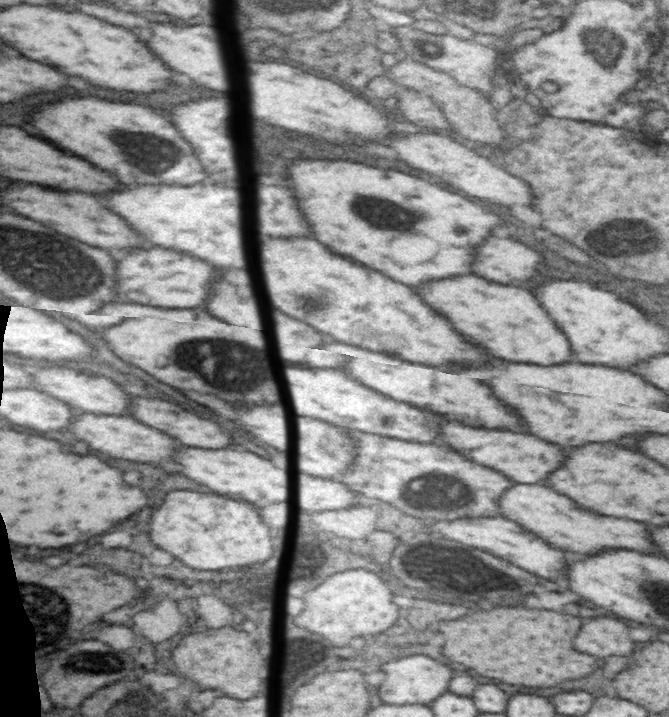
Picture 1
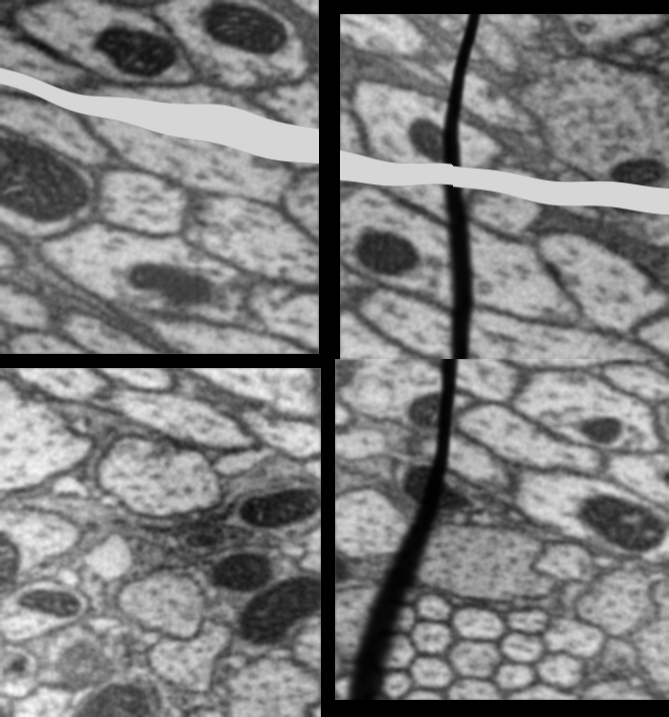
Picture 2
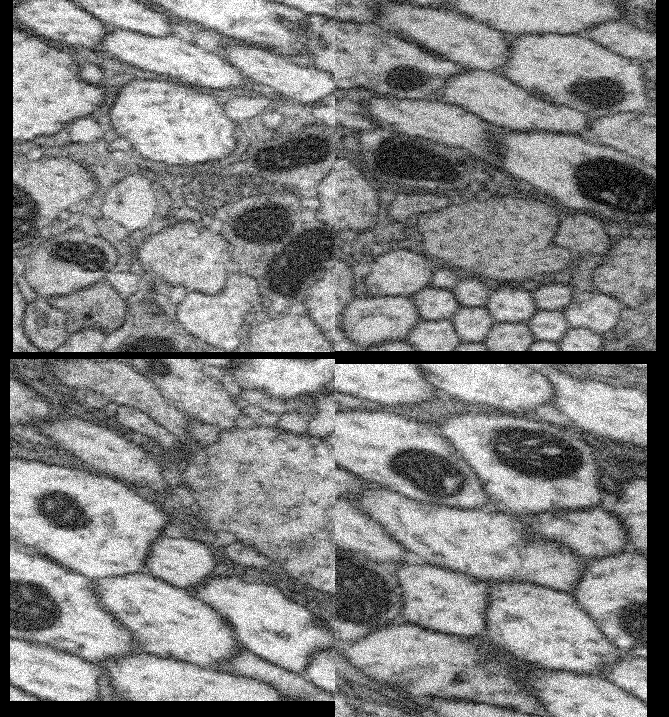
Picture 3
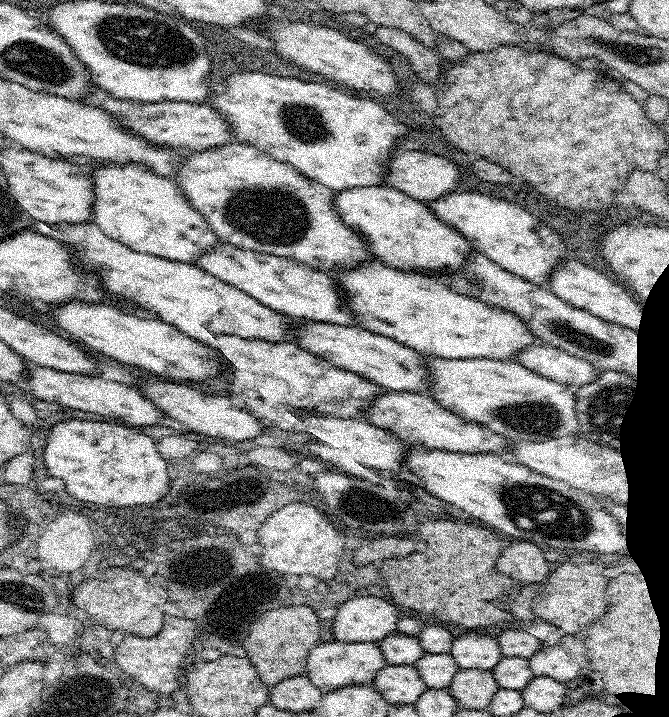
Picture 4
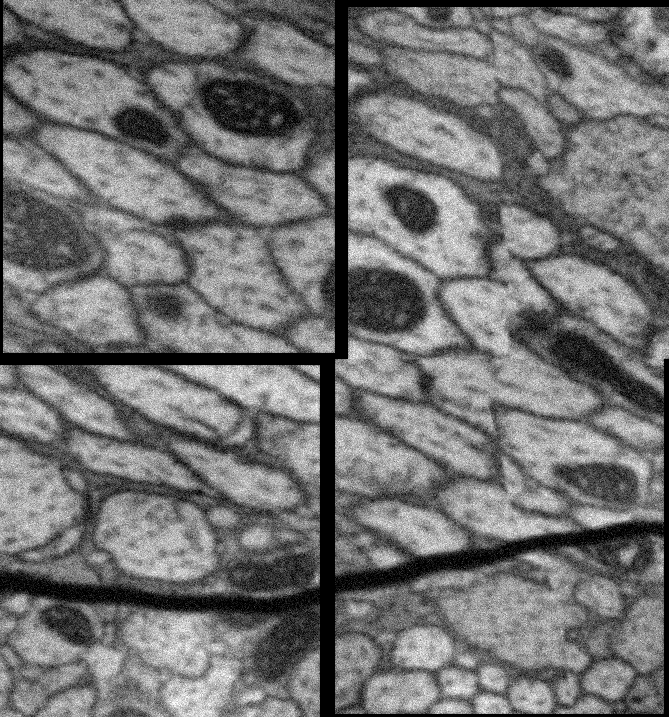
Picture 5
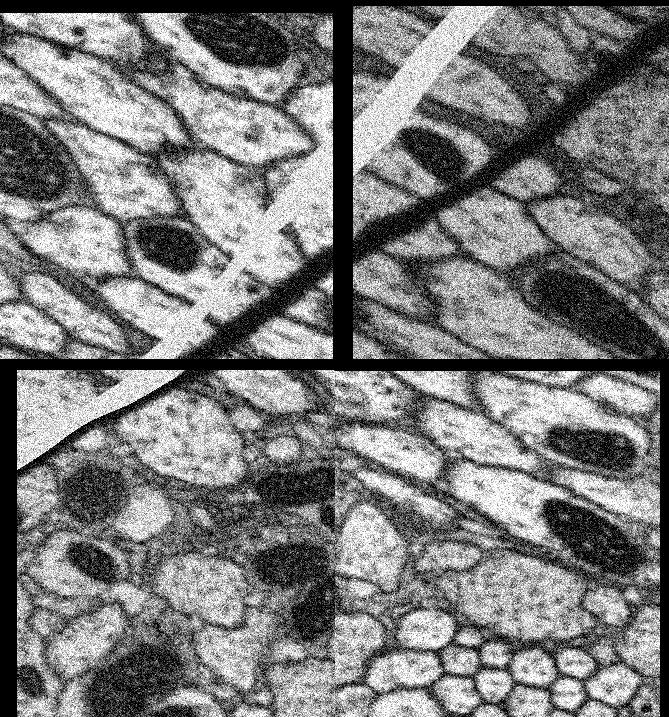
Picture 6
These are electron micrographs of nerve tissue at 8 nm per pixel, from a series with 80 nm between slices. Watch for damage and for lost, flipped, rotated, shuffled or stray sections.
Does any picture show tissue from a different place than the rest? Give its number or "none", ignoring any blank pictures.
none

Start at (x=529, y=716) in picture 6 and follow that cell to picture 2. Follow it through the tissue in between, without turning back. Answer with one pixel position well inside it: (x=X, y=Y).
(x=475, y=660)

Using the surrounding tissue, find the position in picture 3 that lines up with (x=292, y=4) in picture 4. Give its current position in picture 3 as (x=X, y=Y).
(x=38, y=389)

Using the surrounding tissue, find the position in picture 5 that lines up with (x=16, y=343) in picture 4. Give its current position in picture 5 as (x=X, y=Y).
(x=74, y=408)

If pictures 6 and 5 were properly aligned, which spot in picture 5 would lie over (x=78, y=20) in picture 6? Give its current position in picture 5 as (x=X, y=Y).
(x=84, y=97)

